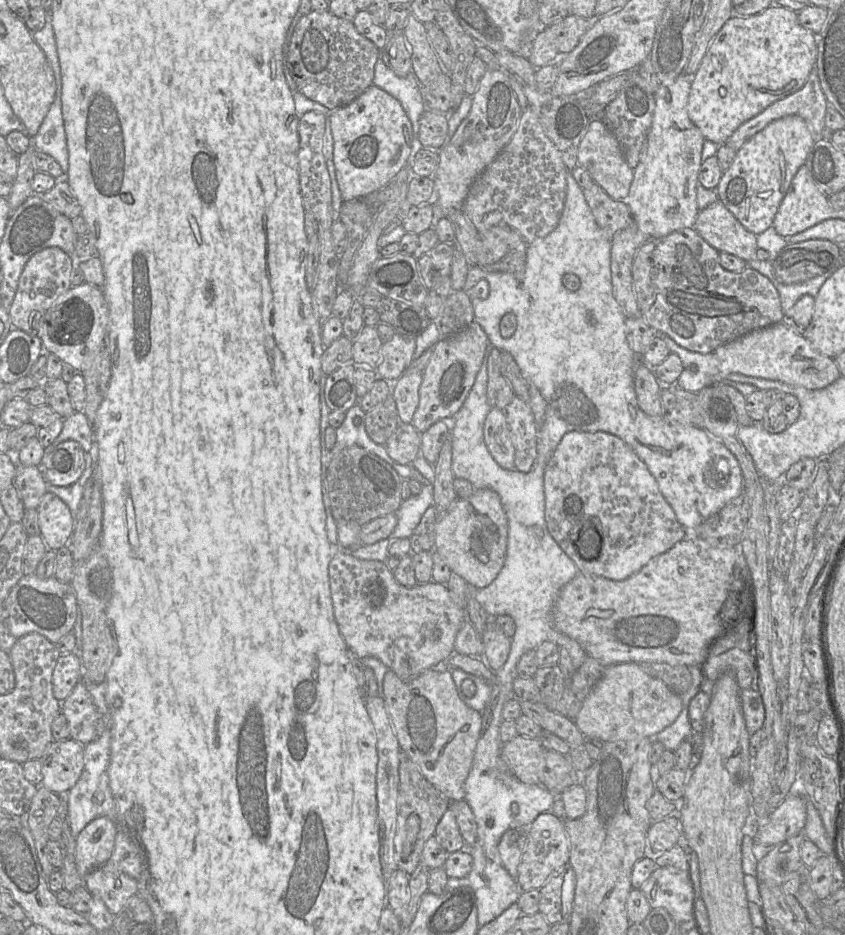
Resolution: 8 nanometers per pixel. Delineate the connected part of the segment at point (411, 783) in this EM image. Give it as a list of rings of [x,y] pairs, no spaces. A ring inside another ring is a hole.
[[[400,749],[397,829],[394,837],[395,861],[398,869],[403,870],[408,875],[411,875],[415,871],[421,862],[424,844],[434,835],[436,826],[450,806],[450,803],[451,801],[423,776],[418,766]],[[411,814],[419,817],[420,828],[415,842],[412,845],[411,853],[403,857],[403,844],[407,835],[406,820]]]

